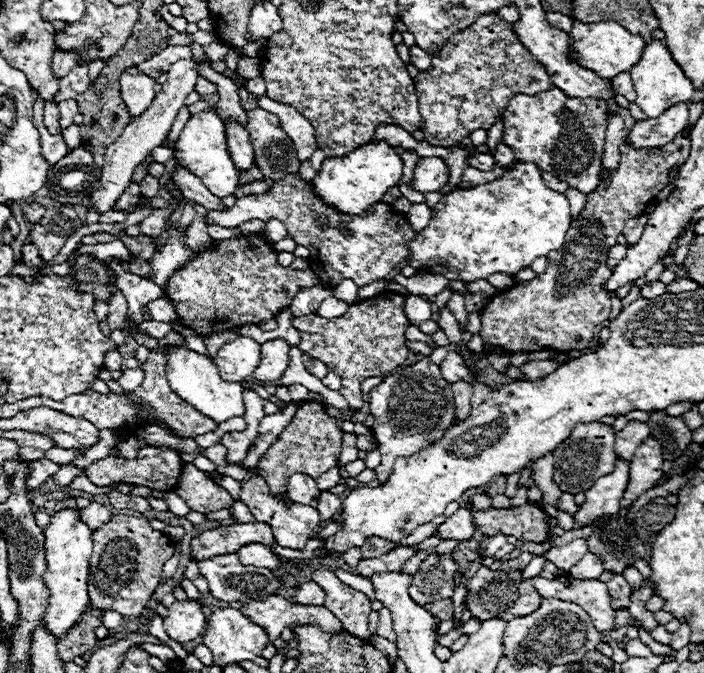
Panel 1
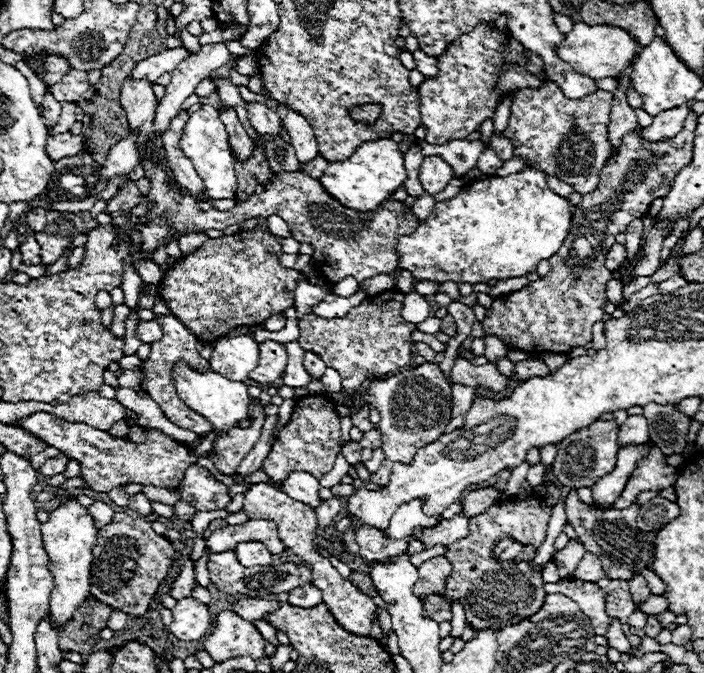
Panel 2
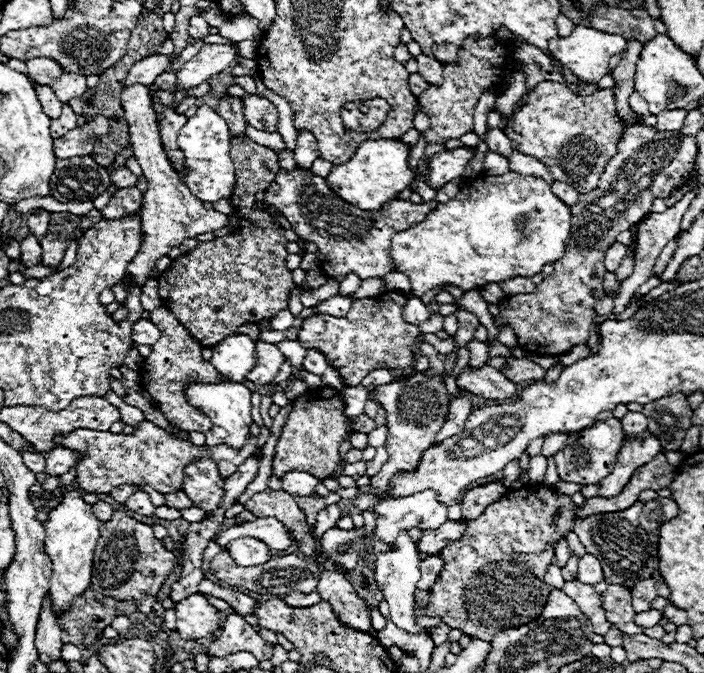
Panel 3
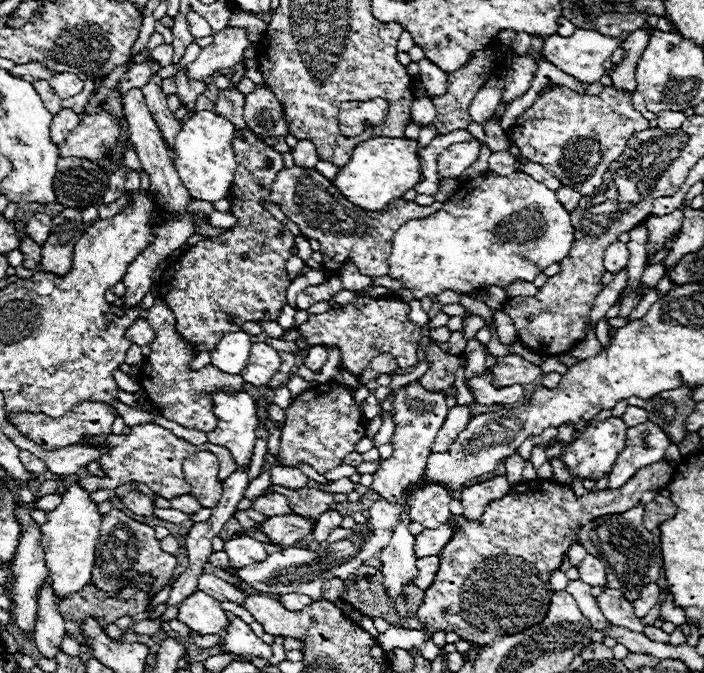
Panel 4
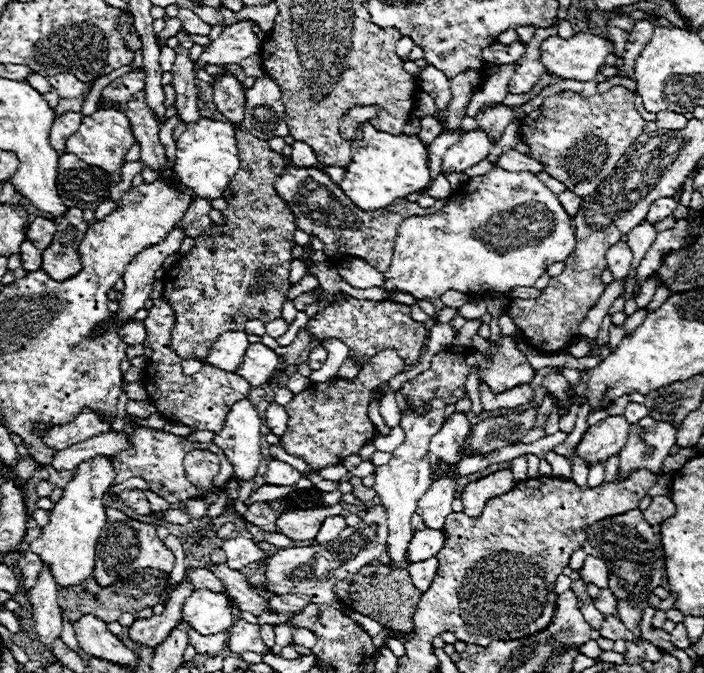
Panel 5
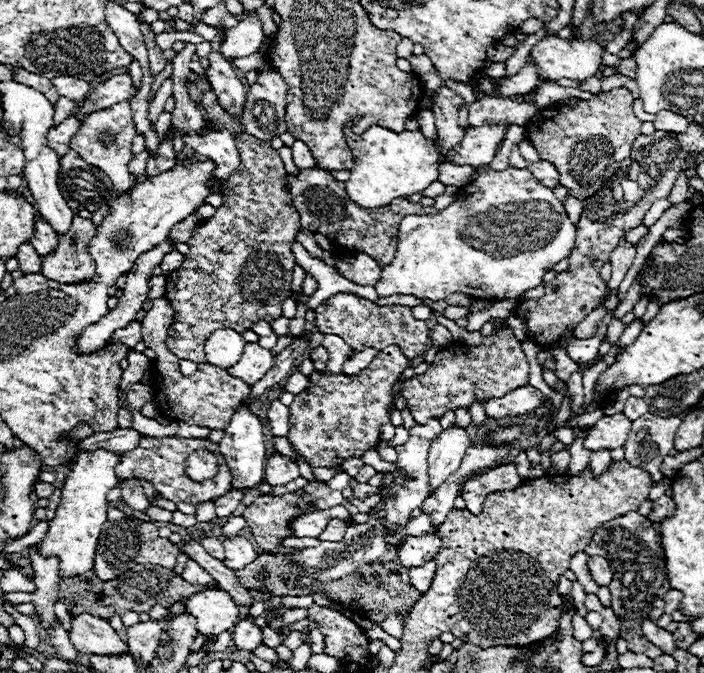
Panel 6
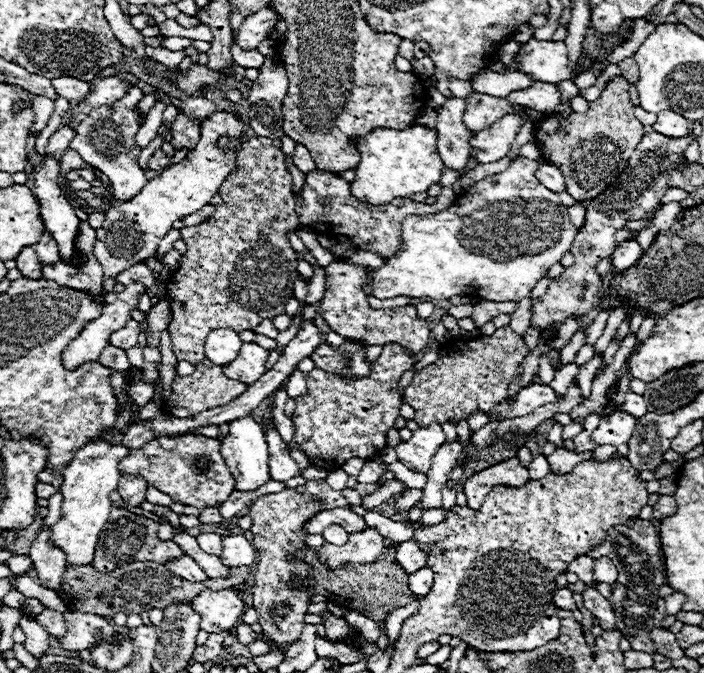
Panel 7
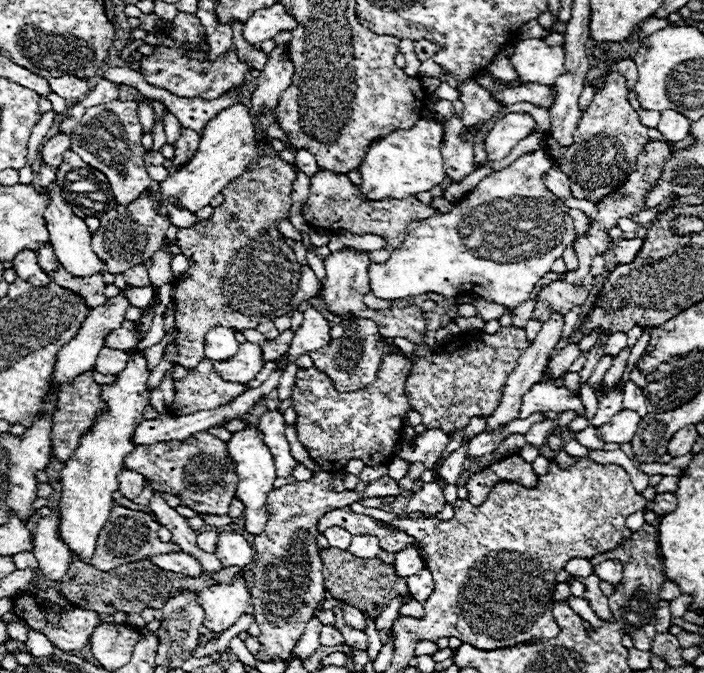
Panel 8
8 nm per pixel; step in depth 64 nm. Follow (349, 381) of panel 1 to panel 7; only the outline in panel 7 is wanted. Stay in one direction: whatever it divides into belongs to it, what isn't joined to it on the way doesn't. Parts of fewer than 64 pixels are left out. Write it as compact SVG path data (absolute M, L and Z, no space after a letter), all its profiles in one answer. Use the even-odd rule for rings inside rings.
M336 258L324 270L326 270L328 284L324 290L324 298L320 302L320 310L322 310L322 318L328 322L328 326L334 332L342 334L344 338L364 340L366 344L398 342L406 346L412 354L418 354L426 348L430 340L430 328L426 320L418 318L416 306L408 304L408 306L390 308L390 310L374 310L368 306L366 292L362 290L368 284L368 272L364 266Z

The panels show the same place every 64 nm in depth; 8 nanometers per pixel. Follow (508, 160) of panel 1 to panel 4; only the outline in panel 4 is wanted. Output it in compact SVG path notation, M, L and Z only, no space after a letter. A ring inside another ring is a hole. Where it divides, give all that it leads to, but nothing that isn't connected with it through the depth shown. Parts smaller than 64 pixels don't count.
M492 116L490 120L486 120L484 124L484 130L486 130L486 146L492 150L492 152L500 152L500 150L508 150L508 142L506 142L506 136L504 136L504 130L500 126L502 122L502 116Z

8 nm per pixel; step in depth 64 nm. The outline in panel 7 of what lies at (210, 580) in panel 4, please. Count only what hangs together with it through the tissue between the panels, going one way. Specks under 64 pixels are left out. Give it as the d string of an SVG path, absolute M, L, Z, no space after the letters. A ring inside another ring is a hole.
M180 556L178 560L176 560L176 558L174 558L174 560L166 560L164 566L166 566L168 570L172 570L174 574L178 574L178 576L182 576L182 578L186 578L186 580L192 580L192 582L196 582L196 580L206 580L206 578L208 578L206 572L198 566L198 562L192 560L190 556Z

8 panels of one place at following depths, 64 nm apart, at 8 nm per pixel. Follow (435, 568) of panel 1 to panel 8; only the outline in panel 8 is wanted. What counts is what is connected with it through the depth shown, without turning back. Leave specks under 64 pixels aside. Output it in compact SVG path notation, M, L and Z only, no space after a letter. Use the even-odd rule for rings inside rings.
M422 568L416 576L406 578L406 586L408 592L414 600L418 600L420 604L424 604L428 600L428 596L434 592L434 580L432 580L432 572L428 568Z

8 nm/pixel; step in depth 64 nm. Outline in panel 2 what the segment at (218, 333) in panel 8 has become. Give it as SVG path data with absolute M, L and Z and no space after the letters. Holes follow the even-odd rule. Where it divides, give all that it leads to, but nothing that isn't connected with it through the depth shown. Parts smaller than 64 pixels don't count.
M250 336L222 338L212 348L212 368L228 380L244 382L258 362L258 342Z

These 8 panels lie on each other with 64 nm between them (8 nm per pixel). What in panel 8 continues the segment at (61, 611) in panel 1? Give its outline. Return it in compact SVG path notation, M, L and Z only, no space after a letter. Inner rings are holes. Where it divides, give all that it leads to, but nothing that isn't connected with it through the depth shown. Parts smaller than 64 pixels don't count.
M134 348L126 352L128 354L128 364L122 372L116 374L116 382L114 384L104 384L100 390L100 398L106 402L106 412L98 412L94 426L90 428L90 432L86 432L80 438L80 446L76 448L74 456L70 460L64 462L62 470L60 470L60 480L64 486L62 492L62 520L60 520L60 538L68 544L68 548L72 552L80 552L84 562L90 560L94 548L96 548L96 540L100 534L100 528L108 522L108 514L114 506L114 498L112 494L118 490L118 472L124 468L124 458L136 448L136 444L132 442L134 430L136 426L144 420L144 410L150 404L150 390L148 390L148 378L150 378L150 370L144 358L144 352L136 352Z

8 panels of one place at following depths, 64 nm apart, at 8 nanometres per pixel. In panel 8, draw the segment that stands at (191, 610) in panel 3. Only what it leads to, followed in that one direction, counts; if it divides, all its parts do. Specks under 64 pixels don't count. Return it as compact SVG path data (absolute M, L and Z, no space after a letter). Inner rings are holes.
M238 574L230 584L208 586L198 596L206 612L204 626L214 632L228 630L242 614L246 614L250 602L250 592L242 574Z

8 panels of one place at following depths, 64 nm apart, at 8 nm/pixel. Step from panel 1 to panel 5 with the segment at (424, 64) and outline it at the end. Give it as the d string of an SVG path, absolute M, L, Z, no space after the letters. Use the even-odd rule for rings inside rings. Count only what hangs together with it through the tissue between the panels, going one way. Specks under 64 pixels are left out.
M426 66L422 68L422 72L418 74L418 84L420 88L434 98L436 102L436 118L440 116L440 112L444 112L452 100L452 92L450 92L450 80L434 66Z

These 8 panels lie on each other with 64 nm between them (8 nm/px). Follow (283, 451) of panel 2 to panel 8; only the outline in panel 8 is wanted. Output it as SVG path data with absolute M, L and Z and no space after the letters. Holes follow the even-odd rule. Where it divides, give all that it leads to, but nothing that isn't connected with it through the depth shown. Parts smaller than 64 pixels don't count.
M384 356L378 380L368 390L346 394L338 392L318 368L298 368L290 400L298 414L298 440L308 448L310 458L328 472L340 472L350 460L362 460L366 466L388 466L400 450L406 412L410 410L404 390L410 368L412 360L404 356Z

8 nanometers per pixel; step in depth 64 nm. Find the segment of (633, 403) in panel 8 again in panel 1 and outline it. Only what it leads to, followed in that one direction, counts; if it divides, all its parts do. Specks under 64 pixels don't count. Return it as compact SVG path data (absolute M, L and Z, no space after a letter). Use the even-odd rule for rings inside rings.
M630 420L618 434L616 434L616 454L630 460L636 452L636 448L650 436L648 424Z

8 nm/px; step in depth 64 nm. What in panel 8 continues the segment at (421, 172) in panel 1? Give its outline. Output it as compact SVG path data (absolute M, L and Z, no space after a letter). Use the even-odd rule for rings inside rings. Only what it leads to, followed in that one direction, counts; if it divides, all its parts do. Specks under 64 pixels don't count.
M528 112L508 114L500 118L492 130L486 134L484 144L490 160L502 160L510 154L510 150L526 136L536 130L536 122Z

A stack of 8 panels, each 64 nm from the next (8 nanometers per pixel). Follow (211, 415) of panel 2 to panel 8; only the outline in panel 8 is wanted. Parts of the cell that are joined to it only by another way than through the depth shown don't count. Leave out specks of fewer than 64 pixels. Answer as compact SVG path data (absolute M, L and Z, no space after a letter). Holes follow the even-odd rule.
M250 424L250 430L246 432L236 432L232 440L228 440L228 452L236 462L236 474L240 476L240 484L238 484L238 498L244 502L246 512L244 512L244 528L250 536L258 536L264 526L270 520L268 508L266 508L266 498L268 492L274 490L274 480L276 476L276 466L274 466L274 458L268 452L268 448L262 444L260 440L260 432L256 426Z

